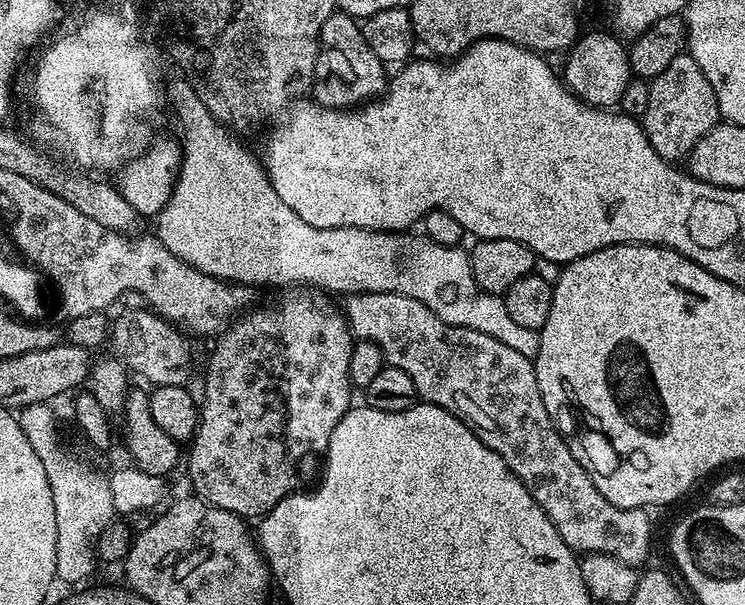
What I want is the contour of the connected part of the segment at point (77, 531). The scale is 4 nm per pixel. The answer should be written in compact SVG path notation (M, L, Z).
M31 404L19 413L18 419L30 446L34 446L34 454L42 458L42 470L46 470L46 478L54 494L54 518L58 526L56 580L80 586L98 565L96 539L108 524L113 523L112 495L105 473L95 472L90 465L60 445L60 428L50 409L48 404Z

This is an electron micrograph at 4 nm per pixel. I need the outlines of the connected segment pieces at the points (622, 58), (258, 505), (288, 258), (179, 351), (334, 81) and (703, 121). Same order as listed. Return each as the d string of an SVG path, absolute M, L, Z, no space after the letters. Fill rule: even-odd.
M585 31L567 53L562 79L580 100L593 104L595 108L612 110L619 105L623 90L633 75L632 67L628 65L628 48L620 45L619 35L609 32Z
M288 290L285 296L276 300L273 308L253 307L245 311L243 315L232 321L215 341L216 349L208 360L208 373L202 376L204 391L200 410L200 427L196 429L196 435L190 441L190 447L186 452L186 464L188 460L188 480L197 497L205 500L207 504L218 506L222 510L230 510L236 516L245 518L259 518L269 512L278 501L301 487L299 472L304 472L308 464L312 464L320 457L323 457L328 450L330 434L334 434L334 426L338 426L340 419L348 413L353 403L352 395L354 389L350 382L350 354L354 337L348 326L347 319L339 307L331 308L324 300L319 300L317 293L312 290Z
M190 79L176 80L172 84L172 108L176 111L178 119L184 123L184 140L182 139L182 155L180 158L180 172L176 175L176 185L170 194L170 198L166 202L163 212L158 217L160 223L160 232L158 231L159 240L164 243L166 250L170 250L170 254L174 254L180 260L185 260L192 268L198 269L200 272L205 272L208 276L216 276L220 280L227 280L237 284L247 284L249 286L257 286L256 284L270 284L272 286L311 286L315 289L328 290L336 294L359 294L362 292L397 292L403 296L414 298L418 302L425 304L430 310L434 310L434 314L438 314L438 318L442 318L442 322L450 322L454 326L466 326L470 330L478 330L478 334L490 334L490 338L498 338L498 342L502 342L505 346L512 347L513 350L518 350L518 354L526 354L533 358L538 354L538 346L540 345L540 333L535 328L527 328L526 326L518 326L518 322L514 322L514 318L510 318L510 310L506 310L503 296L495 296L486 290L482 290L478 286L478 282L472 276L472 262L467 251L463 252L463 247L457 246L442 246L434 243L433 240L427 238L419 238L413 244L408 244L404 248L404 252L396 252L397 237L384 232L369 232L367 228L319 228L318 226L310 226L310 222L302 222L302 218L298 218L298 214L294 214L294 210L290 210L290 206L286 206L286 202L282 202L282 198L278 198L278 193L274 191L274 186L270 182L267 172L264 171L263 163L259 159L256 160L239 144L233 133L225 128L219 120L214 119L210 114L208 105L200 99L196 93L196 85Z
M140 308L127 311L112 324L111 351L119 357L129 371L148 380L153 387L162 385L187 385L191 379L190 350L181 332L171 321L157 315L151 309Z
M334 11L322 26L320 57L314 69L315 103L324 108L347 110L375 100L386 87L386 65L370 50L361 21L342 11Z
M681 54L649 83L649 101L642 117L644 133L656 153L669 162L683 161L694 146L710 130L721 123L718 98L714 98L714 86L706 78L702 66L694 62L691 54Z

